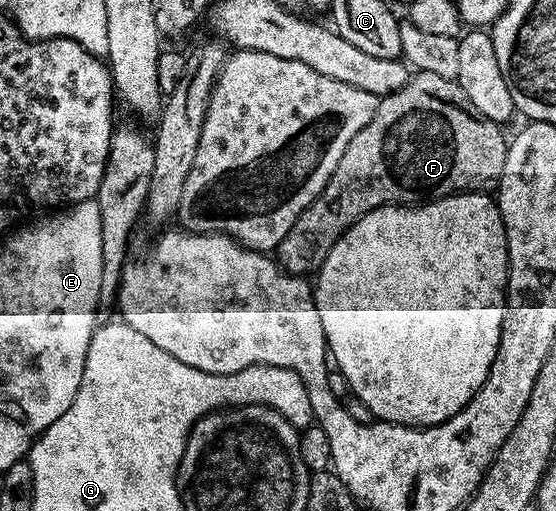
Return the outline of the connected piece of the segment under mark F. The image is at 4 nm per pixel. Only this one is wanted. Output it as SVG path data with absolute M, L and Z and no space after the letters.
M415 71L413 75L411 75L408 83L400 90L396 90L392 94L388 94L379 99L376 114L372 114L372 122L368 122L368 126L364 126L364 130L360 130L360 134L356 134L356 138L352 138L352 142L348 142L348 150L344 150L344 154L340 154L340 162L336 166L336 170L332 170L332 178L328 178L328 182L324 186L322 193L302 211L300 218L296 218L296 222L292 222L292 230L288 230L288 234L284 234L284 238L278 243L276 249L276 259L278 263L281 264L285 272L291 272L293 276L310 278L317 273L318 269L324 266L324 262L328 258L332 246L336 246L338 239L340 239L353 224L360 222L360 218L364 218L364 214L368 214L380 206L384 206L385 204L414 206L419 202L429 202L433 199L439 200L445 196L454 196L458 192L493 193L495 189L497 189L500 178L504 174L504 158L506 157L508 140L507 137L502 137L502 131L503 129L499 127L499 125L488 118L484 118L484 114L480 114L480 110L476 110L476 106L472 106L468 94L464 94L464 90L460 87L457 80L440 78L440 74L428 74L427 72Z

